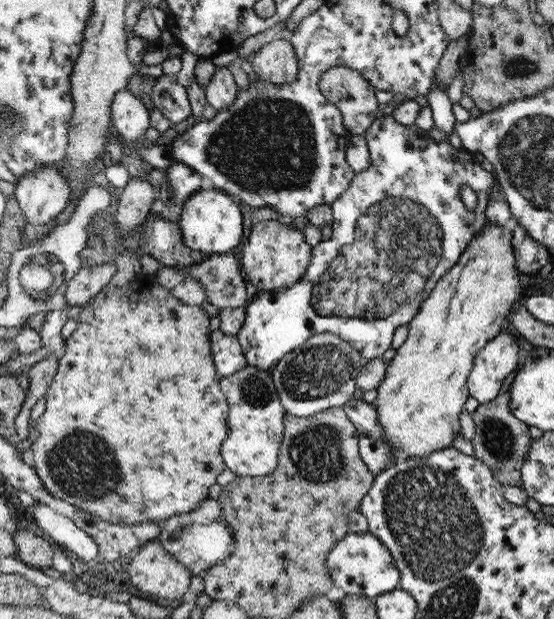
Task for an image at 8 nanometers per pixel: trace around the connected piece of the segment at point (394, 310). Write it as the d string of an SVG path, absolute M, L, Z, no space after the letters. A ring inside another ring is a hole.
M384 114L371 124L369 131L365 132L367 145L370 148L370 167L362 172L355 173L353 183L337 201L330 204L332 208L332 236L327 240L321 240L314 247L314 257L311 257L311 264L306 270L305 275L299 280L299 283L287 288L275 288L273 290L258 290L253 301L245 306L246 316L242 329L238 332L238 341L245 351L247 361L250 365L258 366L271 373L279 360L283 359L287 353L295 351L295 348L302 347L311 337L319 333L333 333L344 339L361 353L365 360L381 358L381 355L389 349L391 339L395 335L395 329L399 325L407 325L414 320L415 315L420 310L420 305L425 303L430 297L430 293L437 287L437 283L454 268L461 260L462 254L469 248L470 241L474 240L479 233L486 227L488 219L485 219L485 209L489 205L489 193L492 193L493 187L496 187L496 179L493 179L491 172L486 171L481 163L473 157L472 153L462 148L455 148L449 144L449 141L437 142L430 138L427 131L419 129L415 124L410 126L399 123L392 115ZM459 155L468 156L467 161L461 161ZM461 187L470 187L477 194L477 205L475 209L469 209L461 199Z

